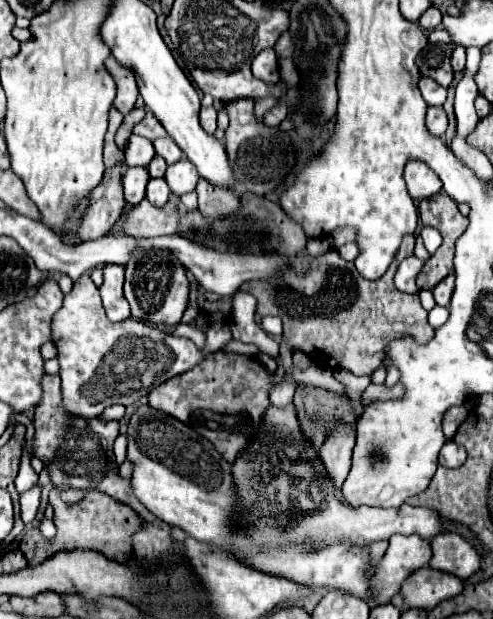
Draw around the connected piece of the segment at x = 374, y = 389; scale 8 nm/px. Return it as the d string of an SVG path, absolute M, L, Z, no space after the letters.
M369 384L363 394L361 394L361 402L363 404L371 404L371 402L377 402L377 400L393 400L397 396L403 394L403 386L401 384L395 384L395 388L385 388L385 386L375 386L375 384Z

